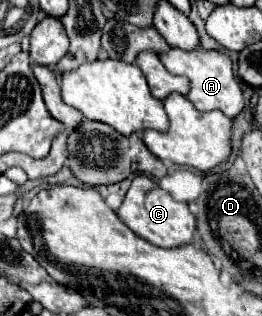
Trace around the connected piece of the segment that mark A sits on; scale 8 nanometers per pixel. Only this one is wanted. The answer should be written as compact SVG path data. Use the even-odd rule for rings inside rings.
M170 48L168 52L160 54L160 60L166 64L166 68L172 74L180 74L180 76L186 76L190 80L190 90L188 90L186 98L196 106L196 110L200 110L200 112L220 110L228 118L234 118L244 108L244 98L242 98L240 84L234 78L232 62L224 52L204 50L204 48L196 48L196 50Z

